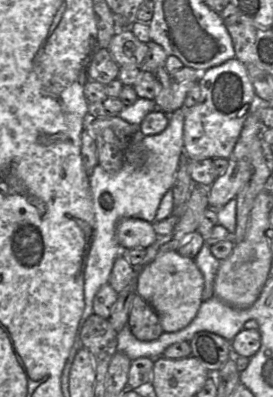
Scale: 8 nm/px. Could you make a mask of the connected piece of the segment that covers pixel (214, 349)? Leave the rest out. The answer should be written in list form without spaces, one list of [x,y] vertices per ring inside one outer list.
[[[201,331],[189,342],[191,355],[198,359],[210,373],[215,373],[227,361],[231,342],[215,333]]]

